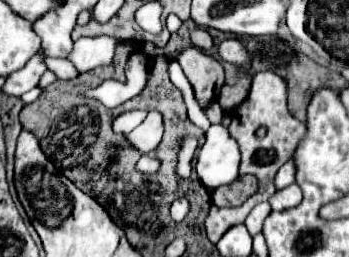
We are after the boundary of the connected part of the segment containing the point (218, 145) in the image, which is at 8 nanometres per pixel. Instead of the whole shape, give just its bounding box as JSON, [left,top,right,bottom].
[196,124,240,188]

